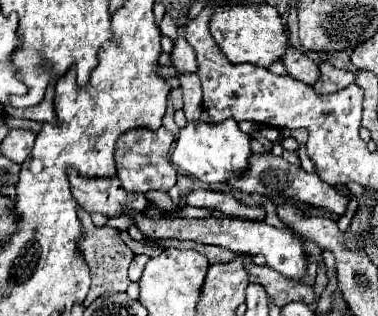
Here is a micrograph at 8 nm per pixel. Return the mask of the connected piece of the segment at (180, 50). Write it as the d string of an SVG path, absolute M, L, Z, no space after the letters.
M184 26L178 32L178 40L174 42L174 52L172 52L174 66L178 68L180 74L192 74L198 72L198 60L192 50L192 46L184 40Z

